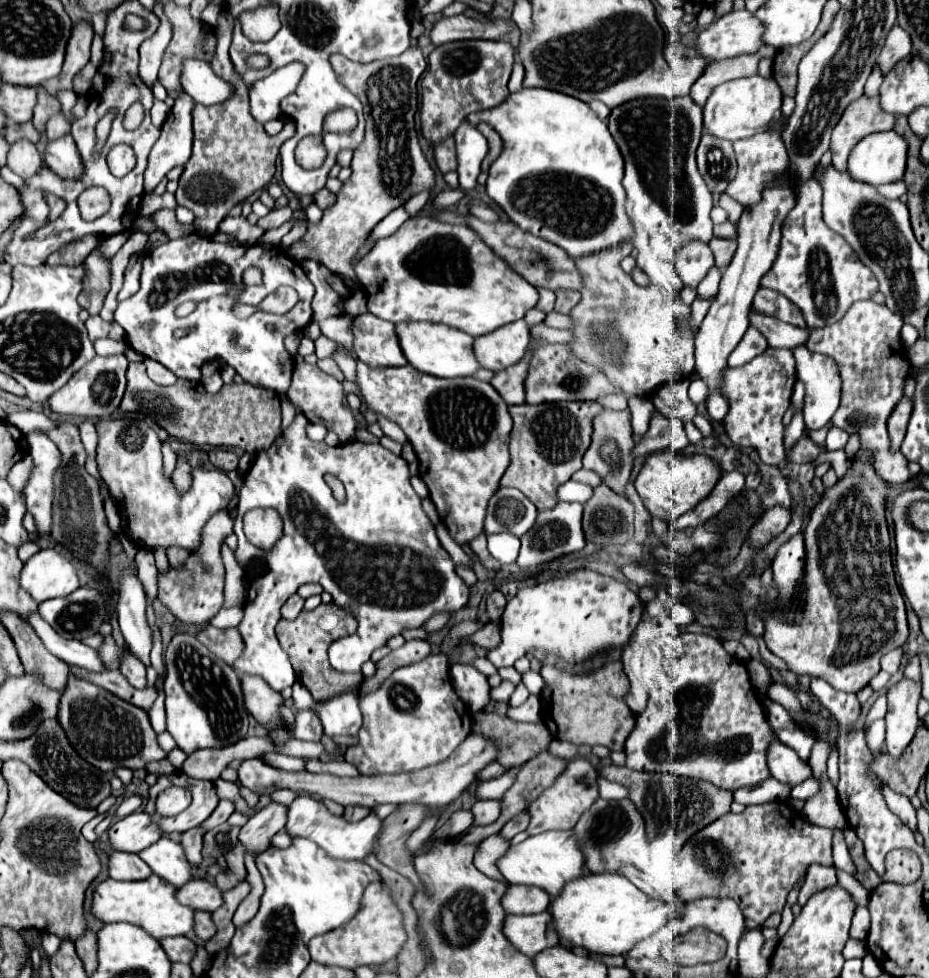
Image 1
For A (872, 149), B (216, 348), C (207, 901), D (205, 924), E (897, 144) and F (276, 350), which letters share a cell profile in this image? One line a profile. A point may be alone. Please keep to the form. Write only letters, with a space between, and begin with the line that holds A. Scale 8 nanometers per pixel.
A E
B F
C
D

